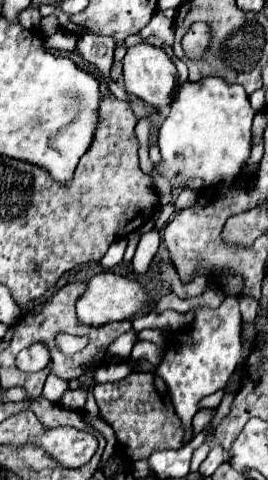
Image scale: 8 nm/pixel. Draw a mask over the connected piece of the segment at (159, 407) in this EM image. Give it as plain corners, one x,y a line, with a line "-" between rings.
136,371
116,383
98,383
92,393
100,409
100,417
112,425
124,453
132,461
148,459
154,451
182,447
184,427
172,407
166,385
158,375

